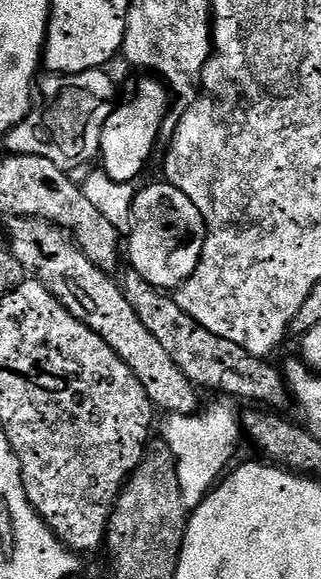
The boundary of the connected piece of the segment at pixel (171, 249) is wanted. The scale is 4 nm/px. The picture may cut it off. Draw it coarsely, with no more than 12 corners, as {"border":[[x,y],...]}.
{"border":[[165,180],[137,191],[129,265],[177,291],[206,221]]}

